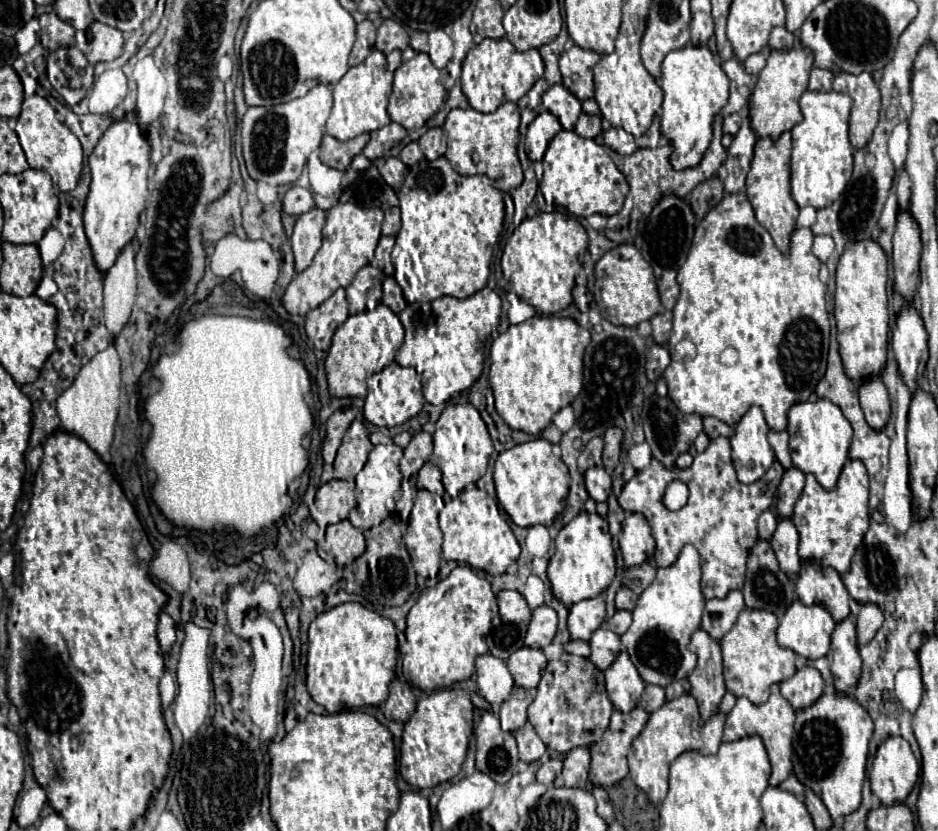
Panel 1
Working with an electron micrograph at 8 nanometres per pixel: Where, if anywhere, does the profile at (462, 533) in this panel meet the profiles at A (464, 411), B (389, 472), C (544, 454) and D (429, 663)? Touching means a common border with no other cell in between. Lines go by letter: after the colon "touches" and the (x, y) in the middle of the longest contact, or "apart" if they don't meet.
A: touches (461, 491)
B: apart
C: touches (499, 505)
D: touches (474, 569)

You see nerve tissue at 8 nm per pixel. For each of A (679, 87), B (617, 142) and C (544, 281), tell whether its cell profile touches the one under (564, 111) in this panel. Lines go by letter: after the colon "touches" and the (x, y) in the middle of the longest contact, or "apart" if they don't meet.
A: apart
B: apart
C: apart

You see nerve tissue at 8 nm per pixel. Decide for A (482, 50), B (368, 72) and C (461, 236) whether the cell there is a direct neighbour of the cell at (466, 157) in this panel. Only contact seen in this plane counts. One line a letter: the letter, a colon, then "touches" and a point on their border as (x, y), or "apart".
A: touches (494, 110)
B: apart
C: touches (472, 174)

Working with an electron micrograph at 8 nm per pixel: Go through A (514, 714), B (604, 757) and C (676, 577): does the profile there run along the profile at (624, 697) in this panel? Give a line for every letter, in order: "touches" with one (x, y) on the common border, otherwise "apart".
A: apart
B: touches (626, 712)
C: touches (634, 666)

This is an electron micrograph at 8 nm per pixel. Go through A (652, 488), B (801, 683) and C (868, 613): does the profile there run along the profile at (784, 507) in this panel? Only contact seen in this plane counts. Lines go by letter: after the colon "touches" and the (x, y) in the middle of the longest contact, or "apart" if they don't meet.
A: touches (777, 488)
B: apart
C: apart

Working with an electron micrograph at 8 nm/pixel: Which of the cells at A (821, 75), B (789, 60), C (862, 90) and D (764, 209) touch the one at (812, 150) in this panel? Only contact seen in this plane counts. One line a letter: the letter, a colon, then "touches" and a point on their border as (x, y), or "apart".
A: touches (819, 90)
B: touches (800, 111)
C: touches (849, 115)
D: touches (790, 169)

